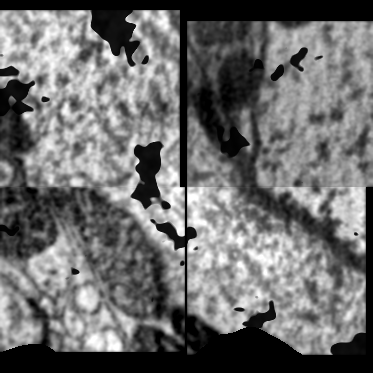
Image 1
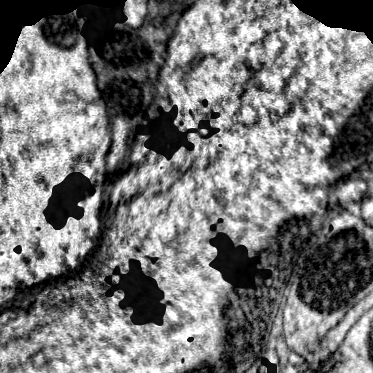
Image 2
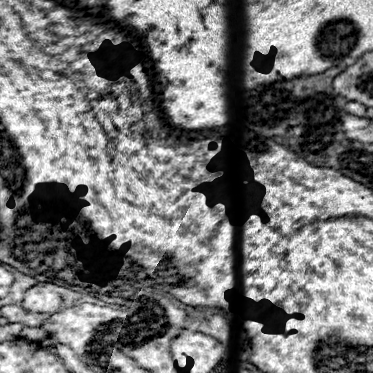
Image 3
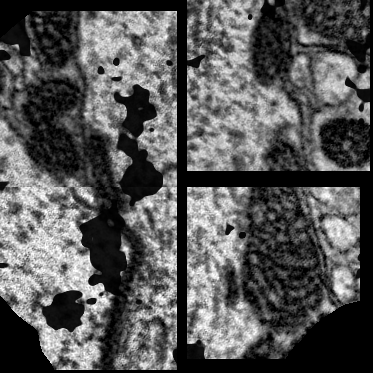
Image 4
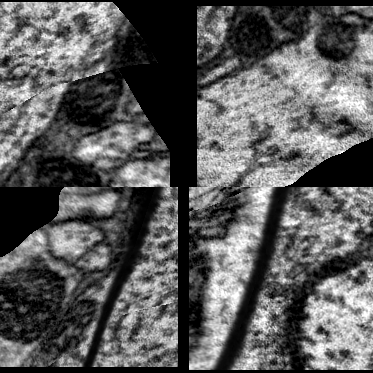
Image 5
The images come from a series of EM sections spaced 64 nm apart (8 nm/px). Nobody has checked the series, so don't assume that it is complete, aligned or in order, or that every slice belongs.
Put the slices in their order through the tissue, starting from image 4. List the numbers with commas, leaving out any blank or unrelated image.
4, 3, 1, 2, 5

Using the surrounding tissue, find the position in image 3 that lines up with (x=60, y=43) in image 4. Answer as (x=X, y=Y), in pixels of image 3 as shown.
(x=355, y=165)

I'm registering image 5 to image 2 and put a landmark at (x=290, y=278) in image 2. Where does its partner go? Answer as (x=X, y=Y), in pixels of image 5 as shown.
(x=45, y=345)

